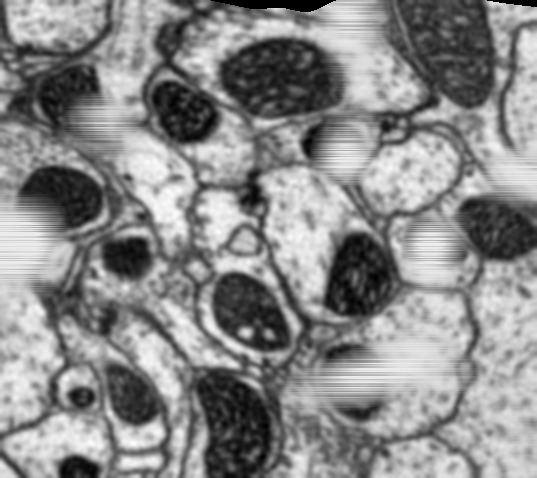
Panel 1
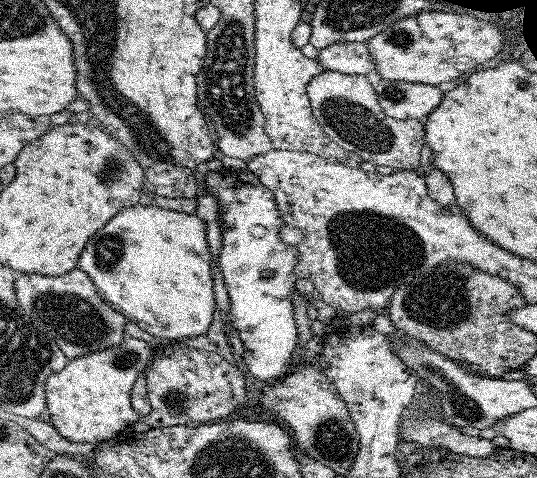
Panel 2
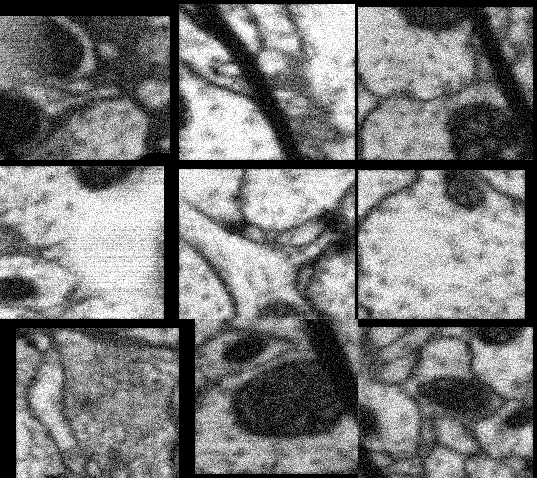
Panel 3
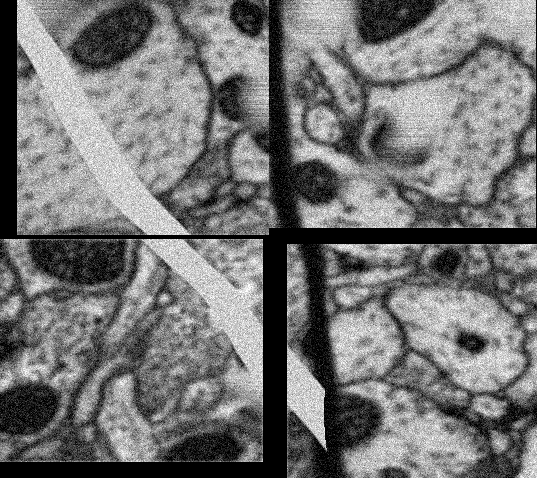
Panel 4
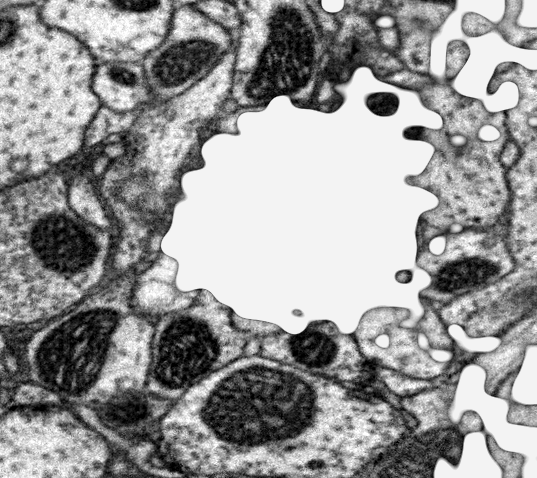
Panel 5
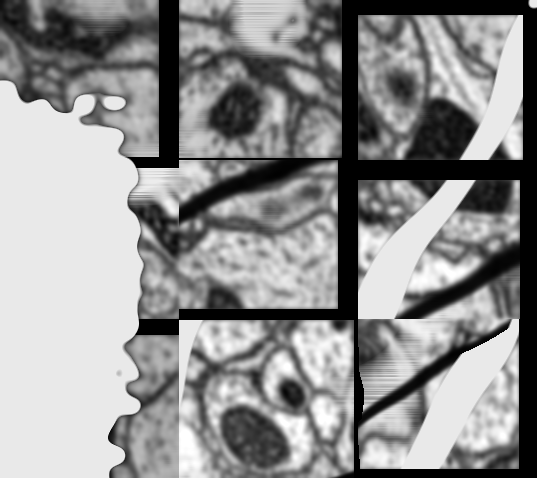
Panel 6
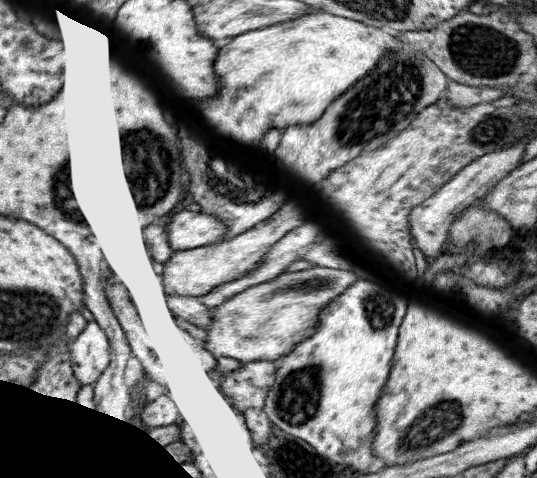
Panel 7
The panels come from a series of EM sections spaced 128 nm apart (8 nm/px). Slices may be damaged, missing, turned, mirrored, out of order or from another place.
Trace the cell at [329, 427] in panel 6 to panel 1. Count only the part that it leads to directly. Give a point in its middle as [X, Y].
[154, 460]

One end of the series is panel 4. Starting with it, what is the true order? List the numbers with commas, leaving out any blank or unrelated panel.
4, 7, 3, 5, 1, 2, 6

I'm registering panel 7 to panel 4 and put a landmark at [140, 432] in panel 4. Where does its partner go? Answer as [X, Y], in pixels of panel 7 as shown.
[514, 104]

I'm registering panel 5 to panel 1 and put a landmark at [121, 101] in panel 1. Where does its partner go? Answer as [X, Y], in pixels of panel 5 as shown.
[121, 368]

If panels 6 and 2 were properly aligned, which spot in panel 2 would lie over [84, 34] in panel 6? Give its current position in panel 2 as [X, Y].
[97, 86]

